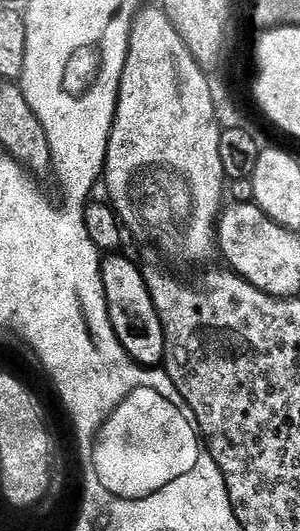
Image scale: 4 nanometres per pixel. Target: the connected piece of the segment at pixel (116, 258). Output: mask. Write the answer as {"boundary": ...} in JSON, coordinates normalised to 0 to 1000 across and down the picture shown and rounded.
{"boundary":[[[400,475],[363,476],[333,495],[340,535],[360,567],[360,593],[413,661],[460,687],[520,693],[550,680],[553,631],[547,610],[533,605],[513,565],[493,548],[480,508],[470,503],[453,503],[433,488],[410,486],[407,480],[410,476]]]}

